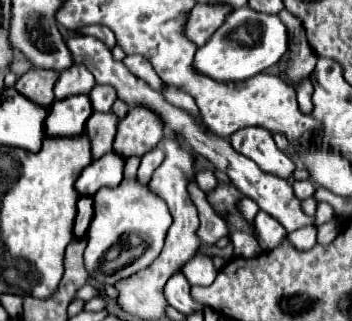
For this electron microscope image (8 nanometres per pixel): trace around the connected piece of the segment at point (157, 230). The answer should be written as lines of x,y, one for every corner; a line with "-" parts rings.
135,178
123,180
115,188
101,188
95,192
93,210
83,254
91,286
113,286
117,280
147,268
161,254
165,234
171,226
171,214
167,204

